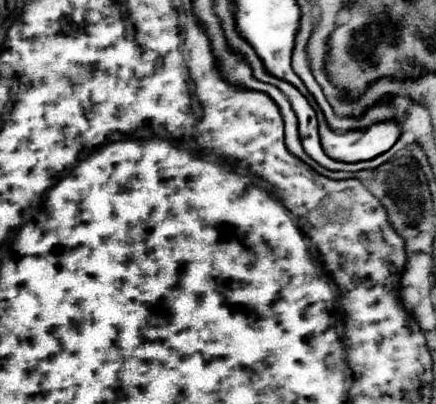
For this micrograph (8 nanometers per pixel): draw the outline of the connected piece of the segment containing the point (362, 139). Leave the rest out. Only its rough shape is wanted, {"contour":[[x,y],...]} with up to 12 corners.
{"contour":[[322,113],[320,141],[332,159],[372,159],[400,135],[396,119],[344,133]]}

